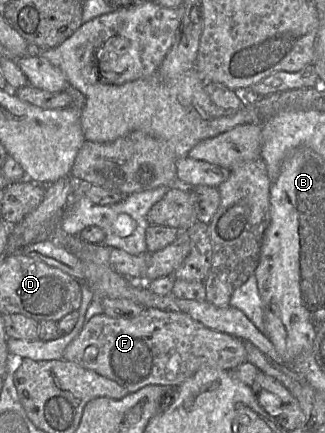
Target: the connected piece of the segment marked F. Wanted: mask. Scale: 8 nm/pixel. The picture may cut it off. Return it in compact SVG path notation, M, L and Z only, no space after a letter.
M146 308L132 319L117 319L104 314L93 316L65 348L62 359L95 371L134 393L148 385L177 387L202 367L231 371L247 361L247 352L243 340L209 329L186 313Z

